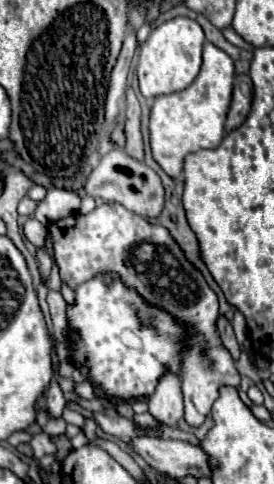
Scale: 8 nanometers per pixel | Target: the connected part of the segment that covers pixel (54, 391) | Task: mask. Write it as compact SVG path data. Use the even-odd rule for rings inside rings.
M52 380L50 386L48 386L48 412L50 412L50 418L58 418L62 414L66 406L66 400L64 400L64 394L60 390L60 384L58 380Z

